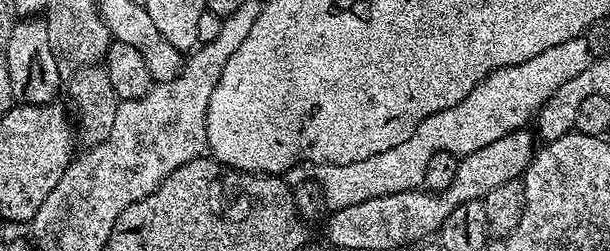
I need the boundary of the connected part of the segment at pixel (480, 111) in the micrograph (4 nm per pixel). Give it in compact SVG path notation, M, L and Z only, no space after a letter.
M585 36L573 37L568 39L568 43L556 43L556 47L540 51L540 55L535 55L533 59L524 59L524 63L492 71L469 95L460 99L456 107L428 115L428 119L424 119L424 123L420 123L420 127L416 127L404 143L388 151L380 151L380 155L372 155L372 159L360 159L360 163L317 166L316 182L325 208L333 211L389 193L422 189L424 171L428 171L428 163L437 153L450 153L461 159L472 151L480 151L480 147L488 147L488 143L496 143L496 139L504 135L529 126L543 103L560 91L568 79L580 75L580 71L590 65L592 52L586 40Z

